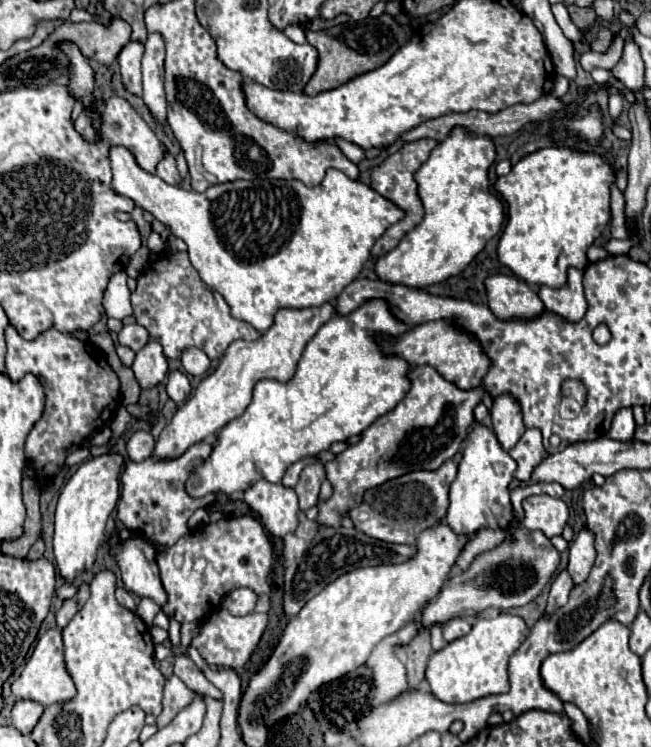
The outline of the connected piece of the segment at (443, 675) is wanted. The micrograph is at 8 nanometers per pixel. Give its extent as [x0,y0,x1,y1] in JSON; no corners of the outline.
[426,614,528,704]

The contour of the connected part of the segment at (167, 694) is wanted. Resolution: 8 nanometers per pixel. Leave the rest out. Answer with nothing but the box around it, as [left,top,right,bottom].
[156,680,194,728]

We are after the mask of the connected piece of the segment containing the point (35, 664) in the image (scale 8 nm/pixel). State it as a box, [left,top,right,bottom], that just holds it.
[12,628,76,706]

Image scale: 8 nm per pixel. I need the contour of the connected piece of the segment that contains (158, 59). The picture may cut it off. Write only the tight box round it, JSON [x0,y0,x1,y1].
[142,34,166,124]

